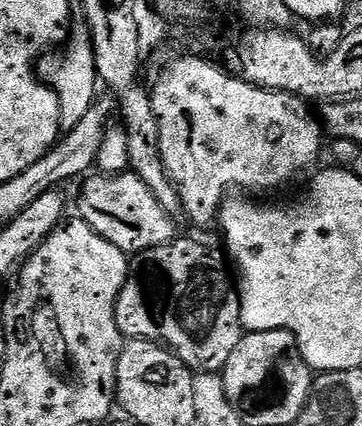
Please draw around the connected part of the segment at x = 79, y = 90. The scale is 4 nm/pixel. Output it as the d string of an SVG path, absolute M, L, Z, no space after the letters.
M73 24L67 42L45 53L36 63L36 72L40 80L50 86L58 95L61 130L67 131L74 128L98 99L96 85L101 84L94 59L92 30L88 28L87 24Z

